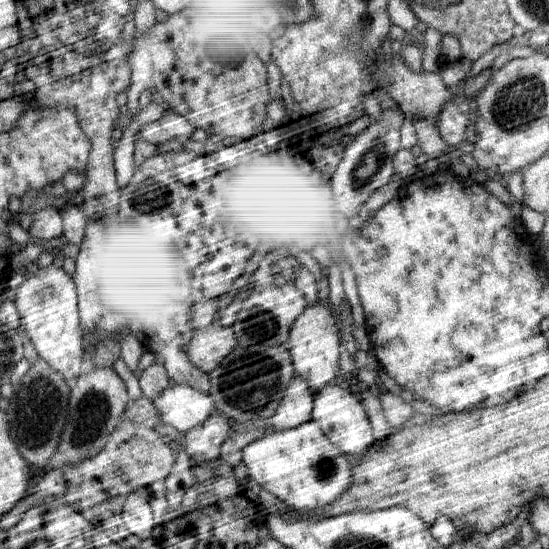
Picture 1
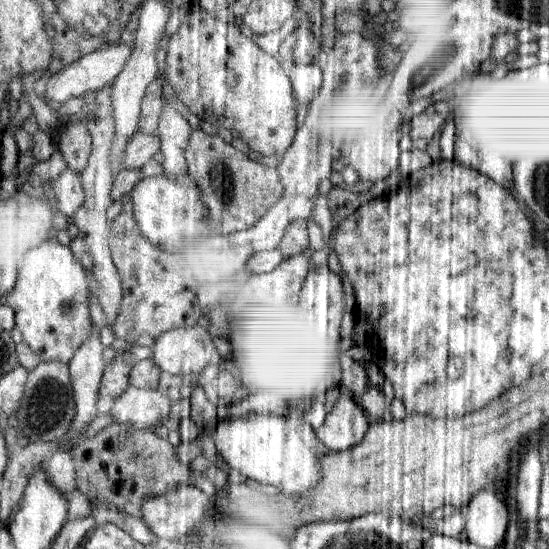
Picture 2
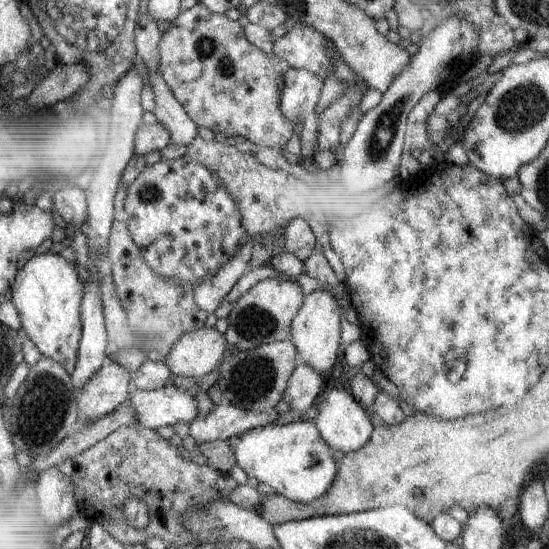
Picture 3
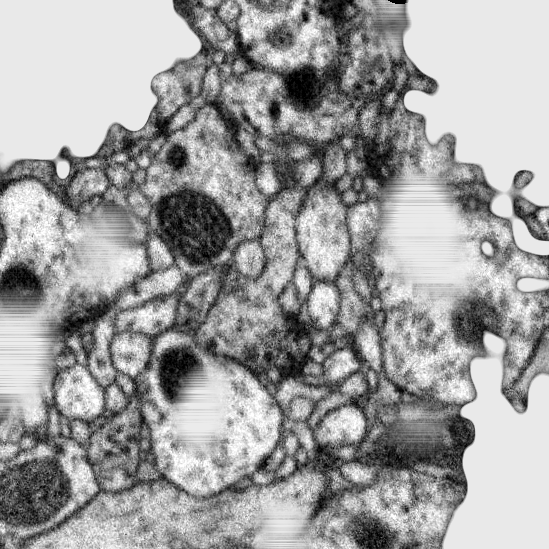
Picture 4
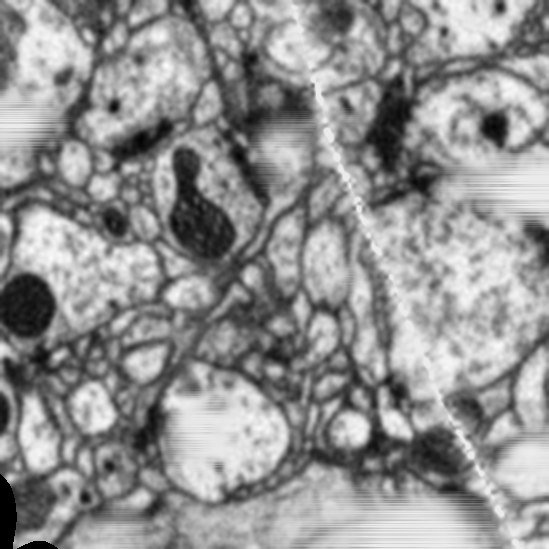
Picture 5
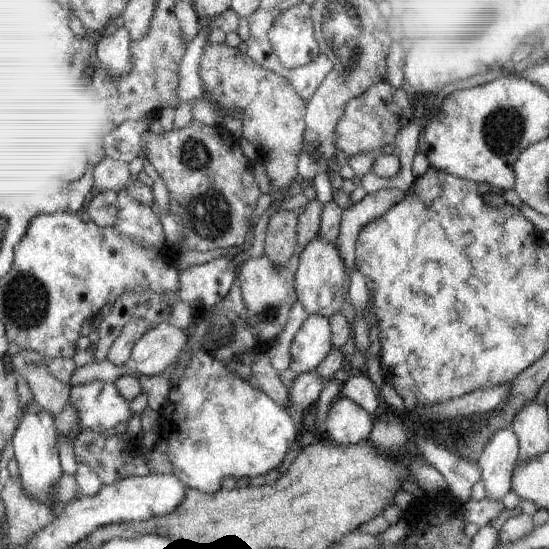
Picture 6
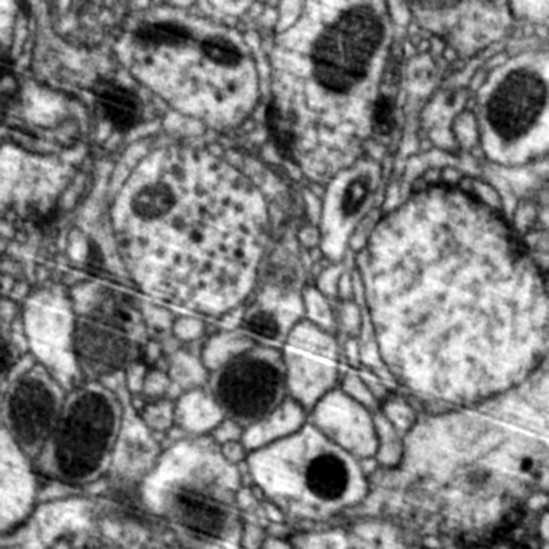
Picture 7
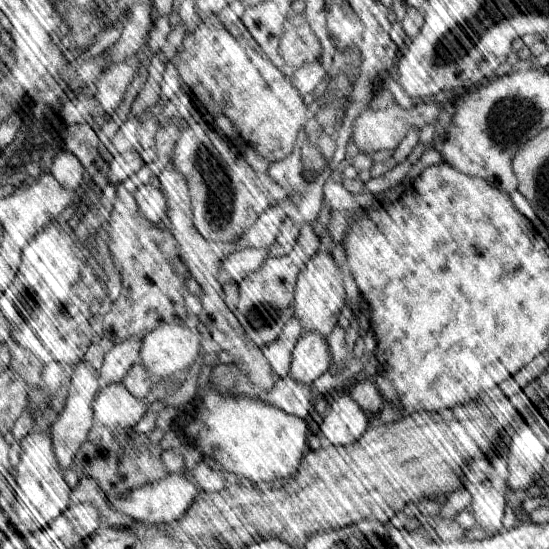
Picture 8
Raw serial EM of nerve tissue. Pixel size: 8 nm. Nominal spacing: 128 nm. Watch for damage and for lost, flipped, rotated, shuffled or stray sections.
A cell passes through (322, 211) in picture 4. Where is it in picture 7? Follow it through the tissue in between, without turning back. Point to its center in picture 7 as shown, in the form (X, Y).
(311, 357)

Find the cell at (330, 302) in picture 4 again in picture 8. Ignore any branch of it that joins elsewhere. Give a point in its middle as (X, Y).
(311, 359)

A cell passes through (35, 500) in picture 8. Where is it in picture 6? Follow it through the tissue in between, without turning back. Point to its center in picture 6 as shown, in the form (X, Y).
(36, 443)

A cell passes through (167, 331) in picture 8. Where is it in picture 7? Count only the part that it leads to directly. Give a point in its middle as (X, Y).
(221, 347)

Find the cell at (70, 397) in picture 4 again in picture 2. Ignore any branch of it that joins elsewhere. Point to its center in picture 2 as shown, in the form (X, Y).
(140, 409)

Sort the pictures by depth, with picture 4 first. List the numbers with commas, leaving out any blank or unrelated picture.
4, 5, 6, 8, 2, 3, 1, 7

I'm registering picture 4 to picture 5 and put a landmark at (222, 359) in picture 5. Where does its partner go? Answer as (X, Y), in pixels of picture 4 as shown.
(219, 350)

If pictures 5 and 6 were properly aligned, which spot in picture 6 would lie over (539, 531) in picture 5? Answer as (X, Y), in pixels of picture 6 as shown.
(543, 540)

